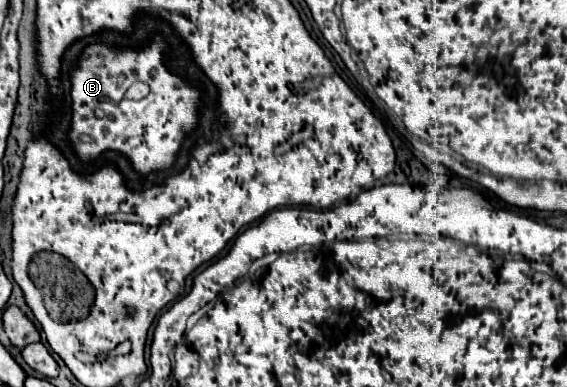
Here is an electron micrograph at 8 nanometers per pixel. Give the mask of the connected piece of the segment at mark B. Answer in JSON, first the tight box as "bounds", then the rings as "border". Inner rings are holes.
{"bounds":[70,37,202,175],"border":[[[154,37],[154,41],[140,51],[120,49],[108,43],[90,45],[86,49],[82,63],[70,75],[70,141],[82,161],[88,161],[88,157],[96,159],[106,149],[114,149],[126,153],[126,157],[132,161],[132,167],[142,175],[172,167],[184,133],[192,131],[198,123],[202,93],[196,85],[186,83],[182,77],[164,67],[164,51],[166,43],[162,37]],[[136,81],[148,83],[150,93],[140,101],[126,99],[128,87]]]}

